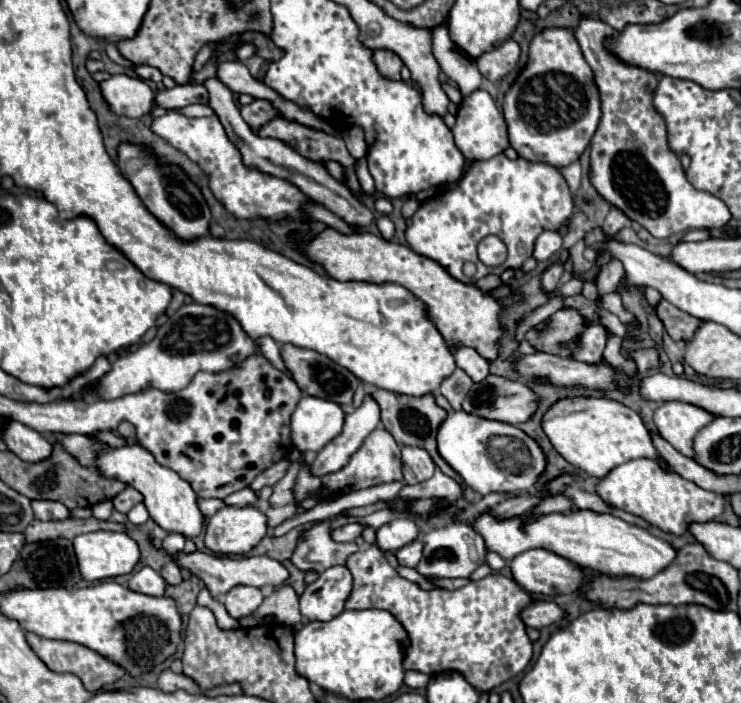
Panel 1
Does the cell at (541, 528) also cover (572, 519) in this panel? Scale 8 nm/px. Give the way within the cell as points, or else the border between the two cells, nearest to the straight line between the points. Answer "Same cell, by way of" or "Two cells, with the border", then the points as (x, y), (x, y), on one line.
Same cell, by way of (556, 522)

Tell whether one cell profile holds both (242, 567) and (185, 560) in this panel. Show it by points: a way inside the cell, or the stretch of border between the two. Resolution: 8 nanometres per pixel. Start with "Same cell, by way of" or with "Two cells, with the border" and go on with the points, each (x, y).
Same cell, by way of (238, 573)

